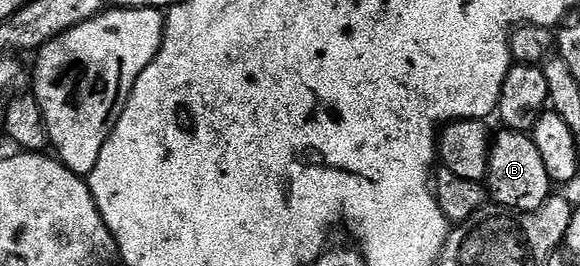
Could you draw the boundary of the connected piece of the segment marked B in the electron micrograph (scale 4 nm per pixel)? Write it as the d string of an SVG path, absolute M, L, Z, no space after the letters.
M503 129L501 133L495 133L490 144L490 159L485 181L489 197L507 210L539 210L552 197L550 190L552 183L548 176L548 168L544 168L544 160L536 149L533 137L530 134L518 134L515 130Z

